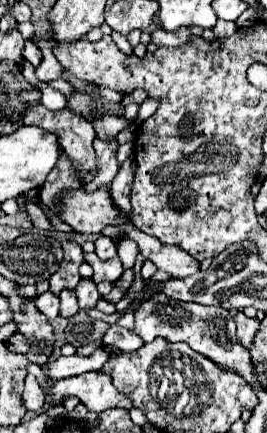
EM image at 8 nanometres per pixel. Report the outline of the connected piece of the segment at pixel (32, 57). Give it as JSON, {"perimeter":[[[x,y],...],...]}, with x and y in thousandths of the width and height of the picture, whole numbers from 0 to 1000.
{"perimeter":[[[97,95],[97,99],[90,99],[90,122],[82,122],[82,127],[90,127],[90,136],[97,136],[105,145],[120,145],[127,155],[150,150],[157,122],[150,122],[150,113],[142,113],[120,95]]]}

